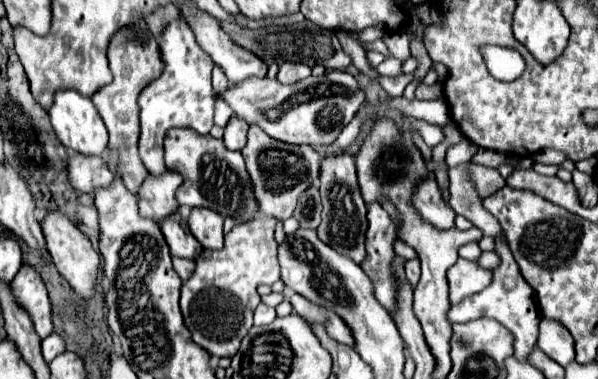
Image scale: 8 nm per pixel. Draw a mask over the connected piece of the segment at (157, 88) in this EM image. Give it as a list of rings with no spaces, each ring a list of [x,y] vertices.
[[[179,18],[167,24],[161,36],[161,58],[165,64],[163,74],[143,88],[139,94],[141,102],[141,138],[139,138],[139,156],[147,172],[161,176],[167,172],[163,160],[163,138],[169,128],[187,126],[199,134],[209,134],[213,128],[213,106],[215,90],[211,86],[211,68],[213,60],[203,48],[195,42],[191,26]]]

